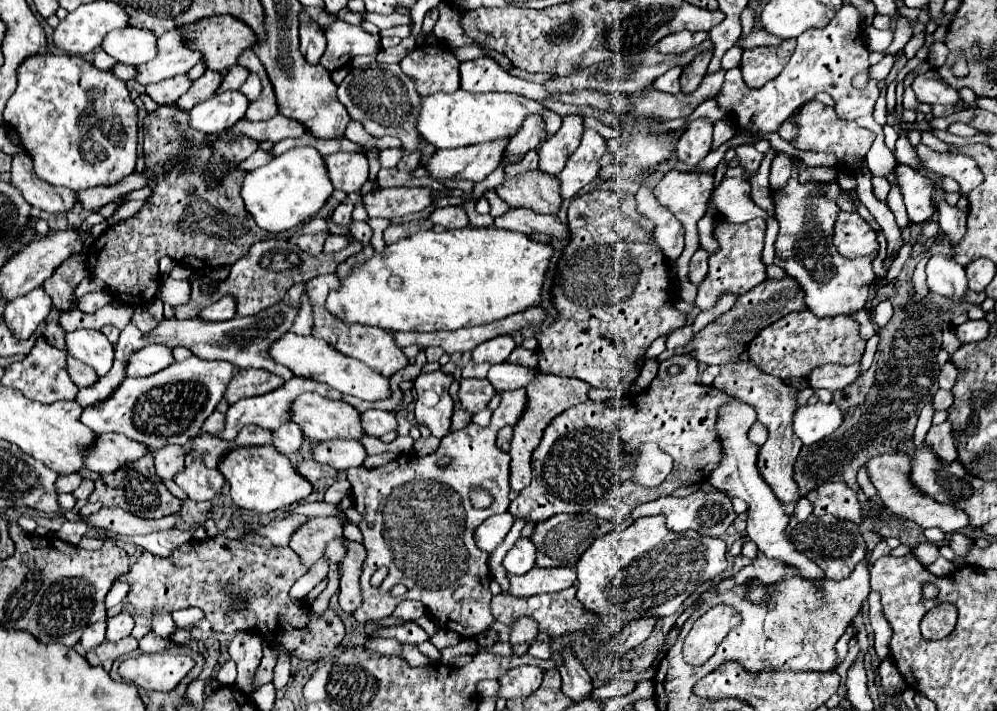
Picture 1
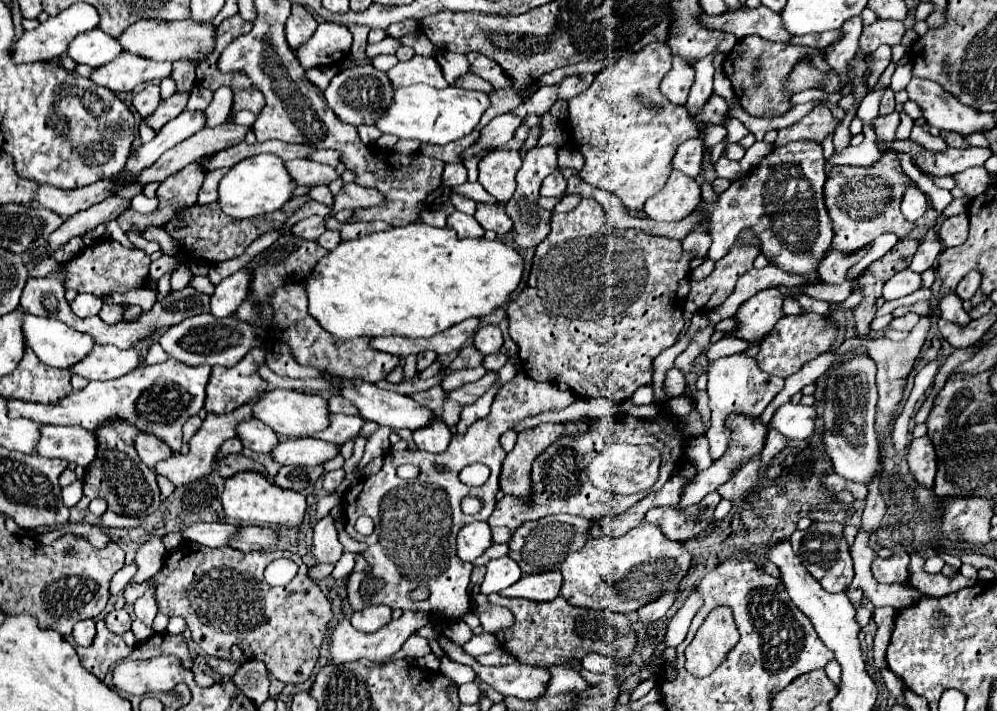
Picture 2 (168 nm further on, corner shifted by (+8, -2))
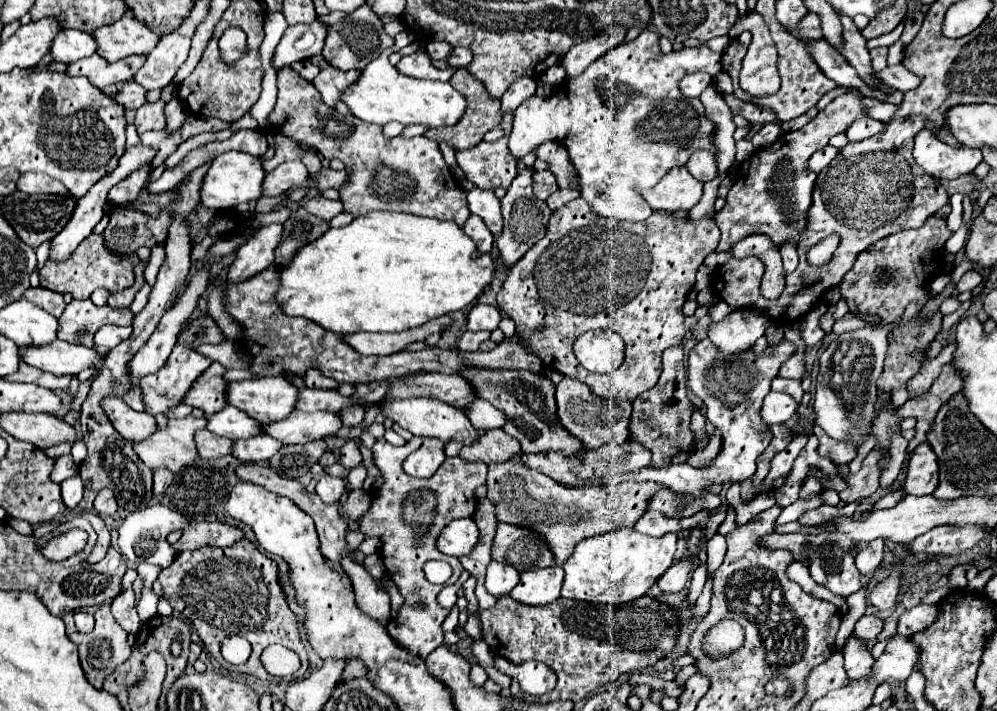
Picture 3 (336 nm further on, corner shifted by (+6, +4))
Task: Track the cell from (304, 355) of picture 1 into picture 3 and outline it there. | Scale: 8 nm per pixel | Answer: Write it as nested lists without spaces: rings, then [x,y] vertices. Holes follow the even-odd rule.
[[[403,399],[403,401],[385,403],[381,411],[383,411],[383,417],[391,419],[393,423],[399,423],[403,429],[411,431],[417,437],[435,437],[443,443],[457,441],[461,445],[473,445],[475,441],[479,441],[479,433],[471,425],[467,415],[457,407],[451,407],[449,403],[441,403],[433,399]]]

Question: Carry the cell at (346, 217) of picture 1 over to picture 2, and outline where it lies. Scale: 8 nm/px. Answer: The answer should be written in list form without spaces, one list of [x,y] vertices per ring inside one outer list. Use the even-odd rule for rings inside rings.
[[[313,187],[309,191],[309,197],[313,197],[315,201],[319,201],[319,203],[323,203],[327,207],[333,205],[333,193],[329,191],[329,187]]]

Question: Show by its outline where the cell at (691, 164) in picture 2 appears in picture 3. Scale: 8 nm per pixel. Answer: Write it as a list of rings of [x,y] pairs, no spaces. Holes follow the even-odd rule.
[[[695,151],[691,155],[691,159],[687,161],[687,169],[689,169],[689,173],[695,175],[695,179],[699,179],[703,183],[711,181],[719,175],[717,161],[715,161],[711,151]]]

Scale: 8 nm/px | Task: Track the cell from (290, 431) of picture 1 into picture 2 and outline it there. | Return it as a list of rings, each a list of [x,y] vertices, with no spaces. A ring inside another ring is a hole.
[[[259,419],[241,423],[237,429],[237,435],[243,441],[243,445],[255,453],[271,453],[279,443],[279,437],[275,435],[275,431]]]

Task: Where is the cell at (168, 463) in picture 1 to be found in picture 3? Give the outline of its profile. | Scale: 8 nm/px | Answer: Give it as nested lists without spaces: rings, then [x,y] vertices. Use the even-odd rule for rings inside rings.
[[[105,397],[101,401],[101,407],[113,427],[125,437],[125,439],[145,439],[145,435],[153,433],[155,417],[149,413],[137,413],[131,407],[127,407],[117,397]]]

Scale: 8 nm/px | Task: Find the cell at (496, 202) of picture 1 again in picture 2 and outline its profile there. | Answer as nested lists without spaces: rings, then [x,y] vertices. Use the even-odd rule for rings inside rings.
[[[448,163],[444,166],[442,185],[452,188],[467,181],[467,171],[461,163]]]

